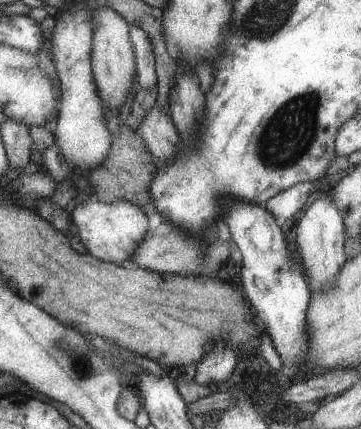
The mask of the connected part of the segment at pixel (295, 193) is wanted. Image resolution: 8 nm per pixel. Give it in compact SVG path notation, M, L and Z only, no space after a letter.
M300 182L300 184L292 186L286 192L280 192L261 205L268 208L276 218L282 218L289 223L289 221L296 219L307 207L316 190L315 183Z

